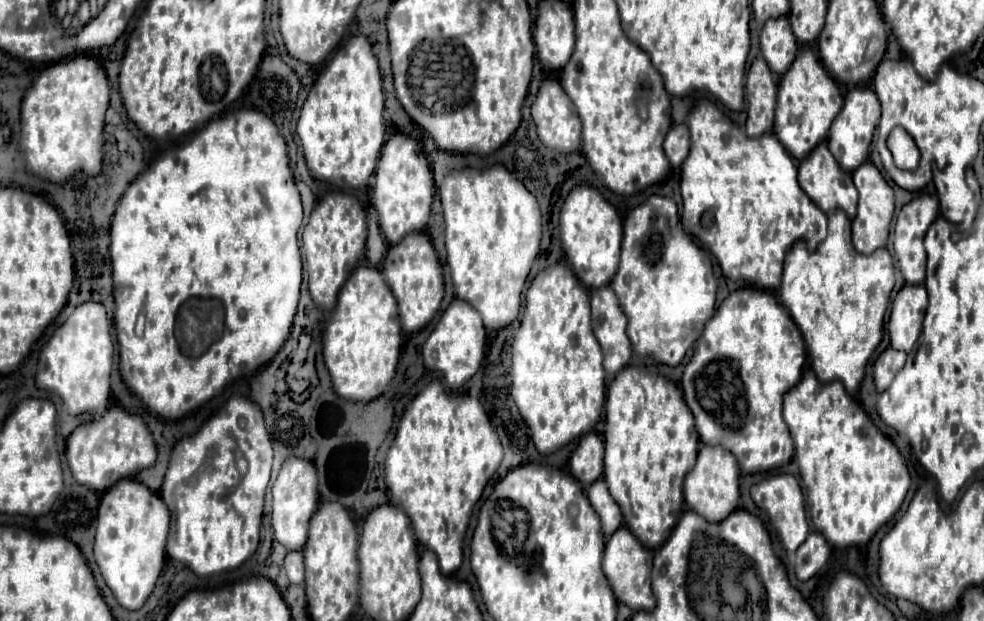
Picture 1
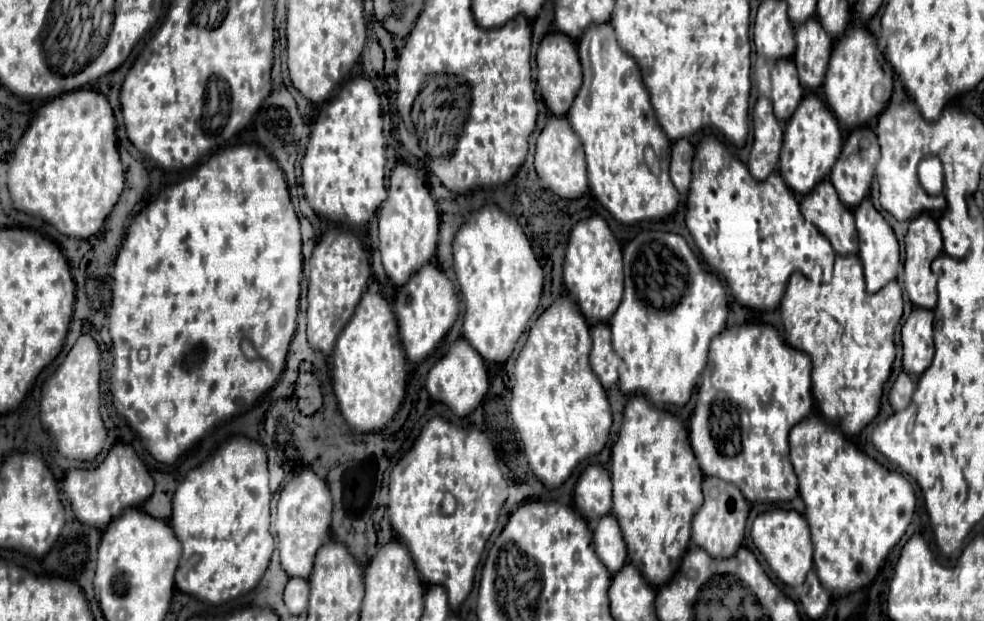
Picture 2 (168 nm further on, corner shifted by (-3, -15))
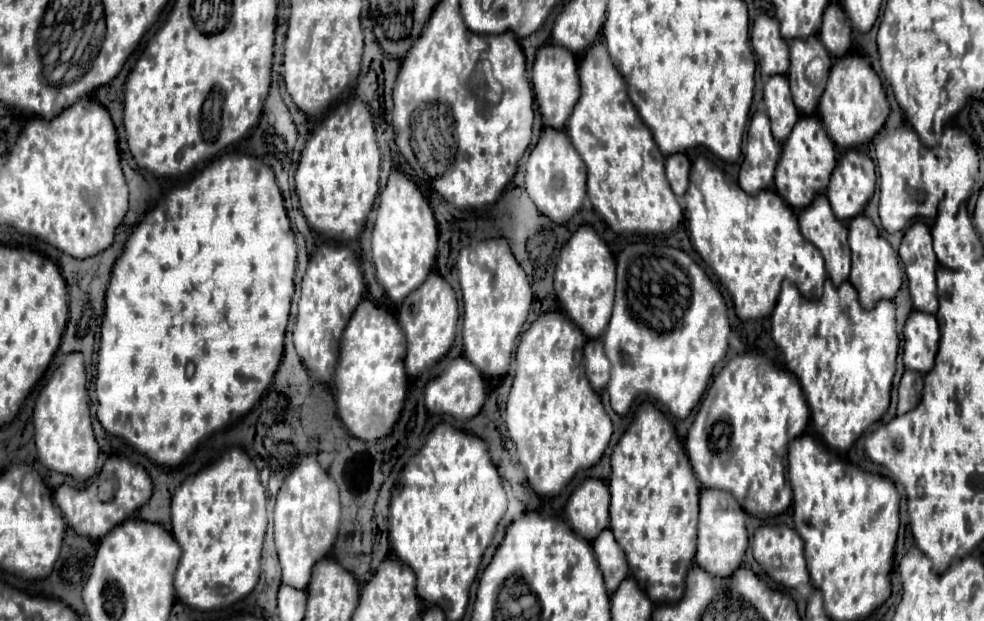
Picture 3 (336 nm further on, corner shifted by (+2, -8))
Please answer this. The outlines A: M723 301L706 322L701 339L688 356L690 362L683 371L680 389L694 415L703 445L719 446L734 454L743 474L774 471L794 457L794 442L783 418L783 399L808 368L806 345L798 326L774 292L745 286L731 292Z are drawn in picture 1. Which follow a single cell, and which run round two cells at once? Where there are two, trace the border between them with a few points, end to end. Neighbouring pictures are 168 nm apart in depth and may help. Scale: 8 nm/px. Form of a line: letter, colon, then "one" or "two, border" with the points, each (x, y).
A: one

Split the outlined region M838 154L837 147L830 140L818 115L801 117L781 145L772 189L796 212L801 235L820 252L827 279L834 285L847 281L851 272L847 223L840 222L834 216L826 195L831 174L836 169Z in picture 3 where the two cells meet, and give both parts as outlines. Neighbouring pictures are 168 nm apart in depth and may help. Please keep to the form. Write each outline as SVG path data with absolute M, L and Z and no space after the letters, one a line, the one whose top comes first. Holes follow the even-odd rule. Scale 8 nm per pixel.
M818 115L801 117L781 145L781 156L777 161L773 176L773 191L784 200L793 211L804 210L812 204L816 196L826 194L831 174L836 169L838 149L823 128Z
M826 194L816 196L812 204L808 208L796 212L797 223L801 235L808 240L810 244L816 246L824 260L824 269L827 279L832 281L832 284L839 285L847 281L848 275L851 272L850 248L848 245L848 230L847 223L840 222L832 213L832 208L827 200Z

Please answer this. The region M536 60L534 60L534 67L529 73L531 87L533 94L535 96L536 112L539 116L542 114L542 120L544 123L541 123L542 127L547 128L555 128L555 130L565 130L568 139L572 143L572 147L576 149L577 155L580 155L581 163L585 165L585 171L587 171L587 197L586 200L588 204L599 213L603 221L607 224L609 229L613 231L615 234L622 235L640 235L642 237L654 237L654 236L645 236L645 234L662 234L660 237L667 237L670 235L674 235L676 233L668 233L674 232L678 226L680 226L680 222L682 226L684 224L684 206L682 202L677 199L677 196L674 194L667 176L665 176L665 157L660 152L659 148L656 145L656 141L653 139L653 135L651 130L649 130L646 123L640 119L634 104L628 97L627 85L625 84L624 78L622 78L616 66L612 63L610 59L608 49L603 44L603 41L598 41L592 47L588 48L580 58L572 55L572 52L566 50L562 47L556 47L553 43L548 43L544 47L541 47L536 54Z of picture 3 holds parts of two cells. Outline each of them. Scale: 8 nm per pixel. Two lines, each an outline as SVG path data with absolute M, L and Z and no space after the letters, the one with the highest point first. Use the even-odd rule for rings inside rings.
M598 41L592 47L588 48L580 58L578 58L579 63L579 77L580 77L580 85L581 85L581 94L580 99L574 105L574 109L572 110L572 114L568 117L566 124L566 135L568 139L572 143L572 147L576 149L577 155L580 155L581 163L585 165L585 171L587 171L587 197L586 200L588 204L599 213L603 221L607 224L609 229L613 231L615 234L622 235L640 235L642 237L654 237L654 236L645 236L645 234L662 234L660 237L667 237L670 235L674 235L676 233L668 233L674 232L678 226L680 226L680 222L682 226L684 224L684 206L682 202L677 199L677 196L674 194L667 176L665 176L665 157L660 152L659 148L656 145L656 141L653 139L653 135L651 130L649 130L646 123L640 119L634 104L628 97L627 85L625 84L624 78L622 78L616 66L612 63L610 59L608 49L603 44L603 41Z
M548 43L537 51L535 59L534 67L529 76L535 96L536 112L539 120L540 114L544 120L541 126L565 130L568 117L572 114L574 105L580 99L581 94L578 58L565 48Z

